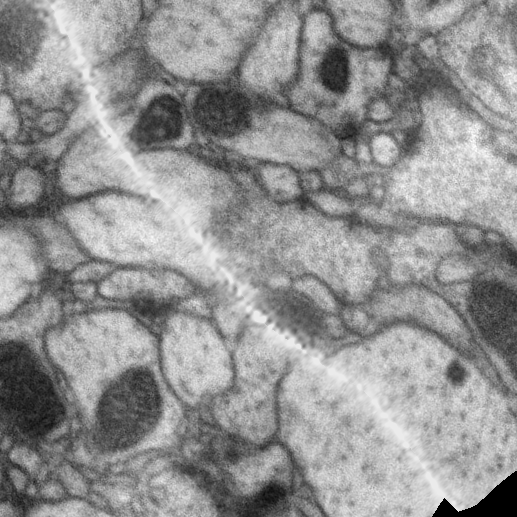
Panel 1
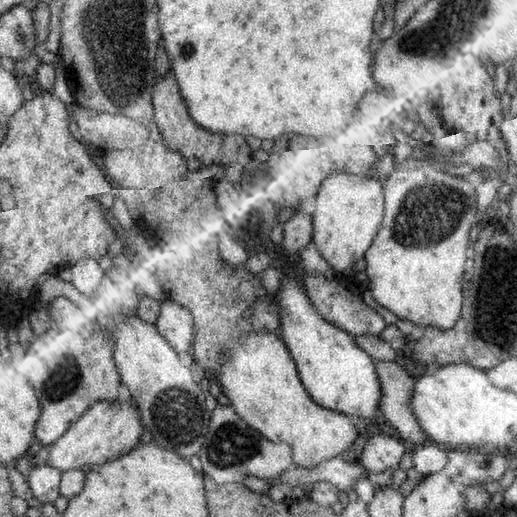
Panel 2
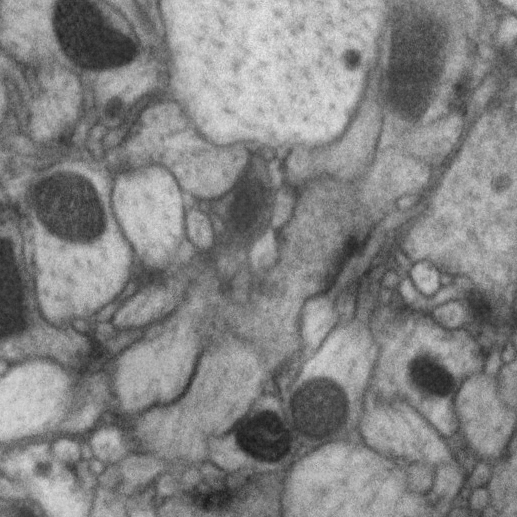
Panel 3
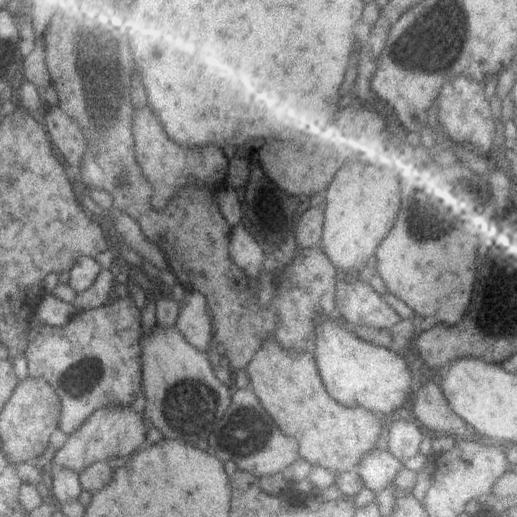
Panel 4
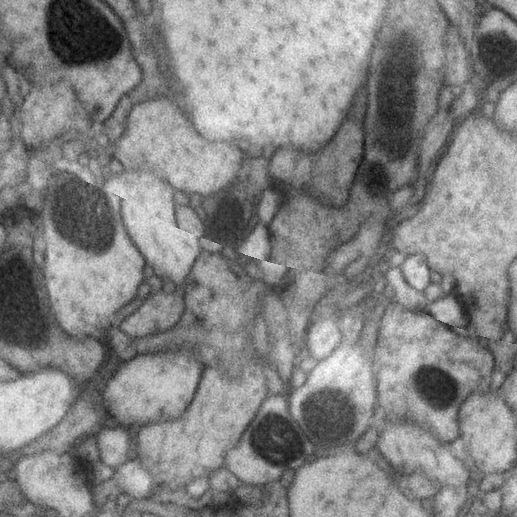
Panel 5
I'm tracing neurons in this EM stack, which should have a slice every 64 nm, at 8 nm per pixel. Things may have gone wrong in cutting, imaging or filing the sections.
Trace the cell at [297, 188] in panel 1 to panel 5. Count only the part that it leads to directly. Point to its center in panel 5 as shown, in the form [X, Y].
[322, 338]

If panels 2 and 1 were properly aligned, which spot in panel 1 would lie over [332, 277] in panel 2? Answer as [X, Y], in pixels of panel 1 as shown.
[169, 301]

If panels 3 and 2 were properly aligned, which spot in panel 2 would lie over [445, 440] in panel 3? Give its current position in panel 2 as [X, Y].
[50, 449]

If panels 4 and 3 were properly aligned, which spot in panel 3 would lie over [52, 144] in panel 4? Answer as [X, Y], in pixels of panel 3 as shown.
[457, 147]

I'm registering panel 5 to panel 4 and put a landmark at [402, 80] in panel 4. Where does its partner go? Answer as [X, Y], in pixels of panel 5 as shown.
[111, 73]

